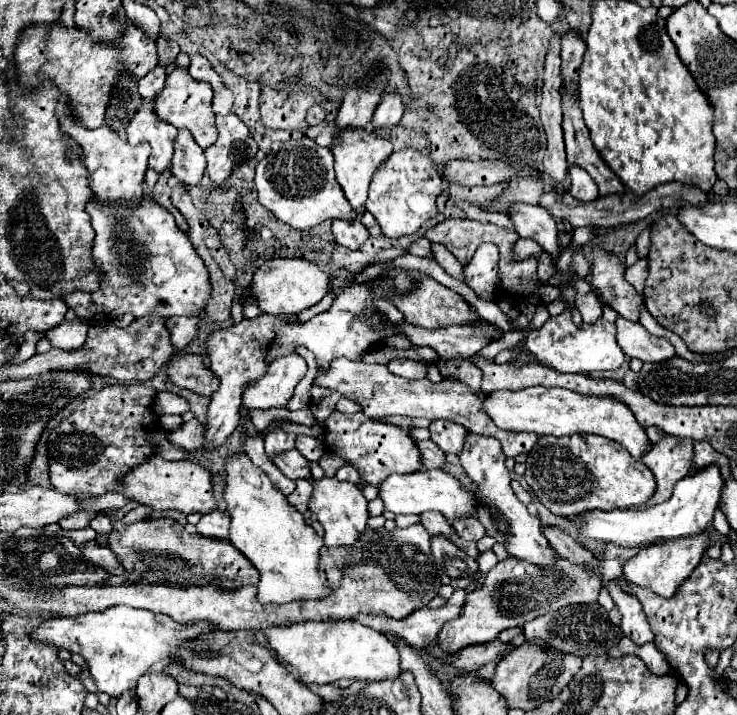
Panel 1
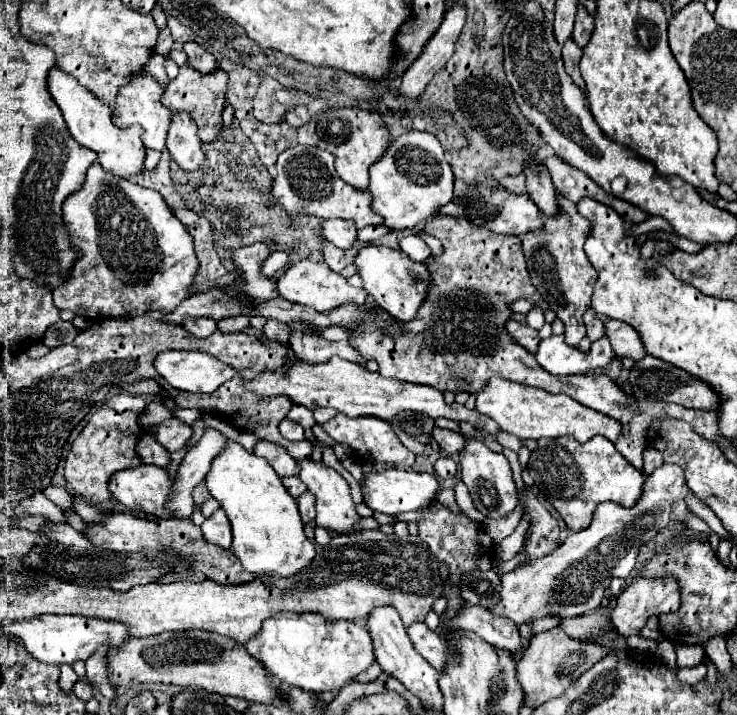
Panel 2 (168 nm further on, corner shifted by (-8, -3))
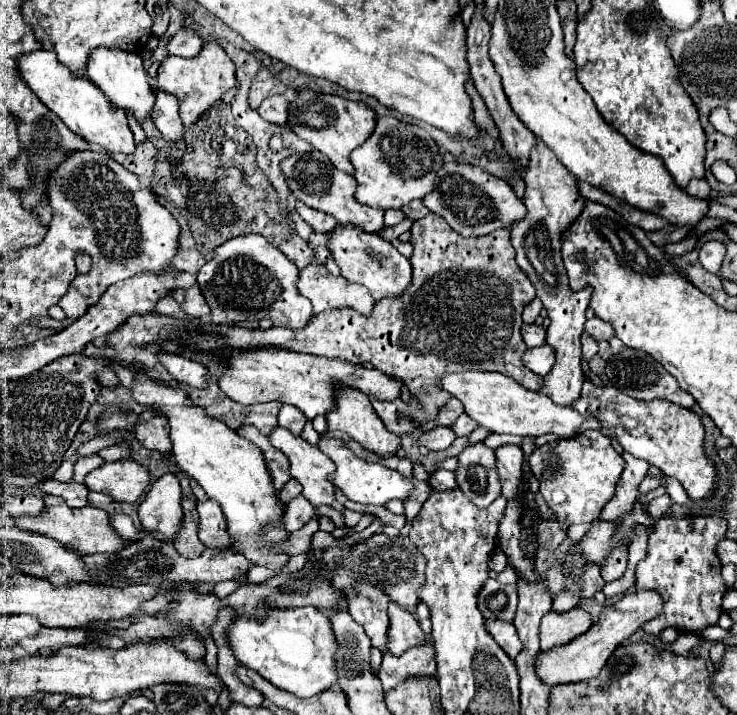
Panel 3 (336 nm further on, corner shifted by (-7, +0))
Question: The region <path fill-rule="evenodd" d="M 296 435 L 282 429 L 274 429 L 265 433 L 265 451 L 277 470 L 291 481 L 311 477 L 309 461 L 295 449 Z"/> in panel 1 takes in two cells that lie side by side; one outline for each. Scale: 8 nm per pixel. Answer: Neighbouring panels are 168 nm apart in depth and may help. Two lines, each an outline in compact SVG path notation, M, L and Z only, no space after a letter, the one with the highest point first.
M274 429L265 433L265 451L269 455L283 454L283 451L295 449L296 435L282 429Z
M297 449L283 451L283 454L269 455L277 470L283 473L291 481L307 479L311 477L309 461L298 452Z

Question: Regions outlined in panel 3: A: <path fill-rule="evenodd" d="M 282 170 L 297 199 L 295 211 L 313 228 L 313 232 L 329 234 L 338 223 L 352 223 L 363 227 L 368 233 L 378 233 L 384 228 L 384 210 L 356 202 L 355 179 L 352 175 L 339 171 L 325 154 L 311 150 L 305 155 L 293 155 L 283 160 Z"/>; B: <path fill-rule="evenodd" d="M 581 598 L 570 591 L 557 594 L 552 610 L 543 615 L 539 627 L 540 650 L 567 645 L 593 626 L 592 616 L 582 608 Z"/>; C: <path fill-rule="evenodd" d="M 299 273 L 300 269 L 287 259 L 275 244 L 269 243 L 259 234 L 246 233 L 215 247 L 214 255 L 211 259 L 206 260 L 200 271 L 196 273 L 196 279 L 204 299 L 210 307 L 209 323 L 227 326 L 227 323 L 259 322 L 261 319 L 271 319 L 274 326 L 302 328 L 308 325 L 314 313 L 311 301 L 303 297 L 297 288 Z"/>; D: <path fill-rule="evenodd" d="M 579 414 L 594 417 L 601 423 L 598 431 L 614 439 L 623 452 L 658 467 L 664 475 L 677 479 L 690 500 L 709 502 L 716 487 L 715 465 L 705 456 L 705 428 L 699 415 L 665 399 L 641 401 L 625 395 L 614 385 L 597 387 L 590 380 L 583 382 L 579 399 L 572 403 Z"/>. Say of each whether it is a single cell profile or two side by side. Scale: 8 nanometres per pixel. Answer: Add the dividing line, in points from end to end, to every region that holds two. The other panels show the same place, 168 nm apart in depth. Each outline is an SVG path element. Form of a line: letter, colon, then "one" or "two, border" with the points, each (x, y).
A: two, border (297, 200), (316, 210), (330, 214), (338, 222)
B: two, border (580, 605), (563, 612), (551, 610)
C: one
D: one

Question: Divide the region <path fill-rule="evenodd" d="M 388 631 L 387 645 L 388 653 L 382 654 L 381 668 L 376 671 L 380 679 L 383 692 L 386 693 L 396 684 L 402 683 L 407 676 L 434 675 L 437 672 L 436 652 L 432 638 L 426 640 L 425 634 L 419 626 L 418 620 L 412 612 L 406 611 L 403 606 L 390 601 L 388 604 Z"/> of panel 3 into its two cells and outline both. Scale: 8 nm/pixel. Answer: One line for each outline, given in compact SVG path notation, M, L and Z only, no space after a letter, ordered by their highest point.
M390 601L388 604L388 631L386 649L390 655L403 655L410 647L417 647L425 642L418 620L412 612Z
M432 638L422 645L410 647L403 655L382 654L381 668L376 671L383 692L386 693L396 684L402 683L407 676L434 675L437 672L436 652Z

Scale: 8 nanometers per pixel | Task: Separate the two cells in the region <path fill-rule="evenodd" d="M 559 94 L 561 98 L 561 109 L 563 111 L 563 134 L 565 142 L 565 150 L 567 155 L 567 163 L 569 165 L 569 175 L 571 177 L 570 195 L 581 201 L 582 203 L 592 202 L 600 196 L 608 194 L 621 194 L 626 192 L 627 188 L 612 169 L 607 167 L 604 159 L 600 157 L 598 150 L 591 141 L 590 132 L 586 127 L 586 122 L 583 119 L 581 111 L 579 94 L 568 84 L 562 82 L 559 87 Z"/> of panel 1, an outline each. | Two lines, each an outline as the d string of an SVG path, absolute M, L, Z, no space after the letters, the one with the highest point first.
M562 82L561 87L559 87L559 94L562 104L561 109L563 111L563 134L568 165L578 165L578 167L584 169L598 186L600 196L626 192L627 188L625 185L620 182L619 177L616 176L614 171L607 167L604 159L600 157L598 150L596 150L594 143L591 141L590 132L583 119L579 94L572 90L572 88L569 88L565 82Z
M569 165L569 175L571 177L570 195L582 203L592 202L600 197L598 186L592 180L592 177L578 167L578 165Z

